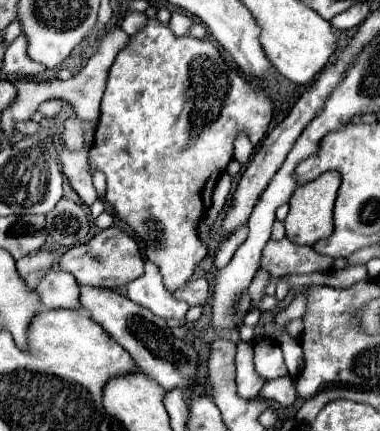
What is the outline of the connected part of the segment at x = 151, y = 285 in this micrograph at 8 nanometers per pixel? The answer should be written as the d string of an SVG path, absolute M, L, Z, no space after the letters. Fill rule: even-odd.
M150 261L146 263L146 273L134 279L132 283L128 283L128 299L150 309L154 315L162 319L184 321L186 311L188 311L188 303L174 299L166 291L158 267L152 265Z

